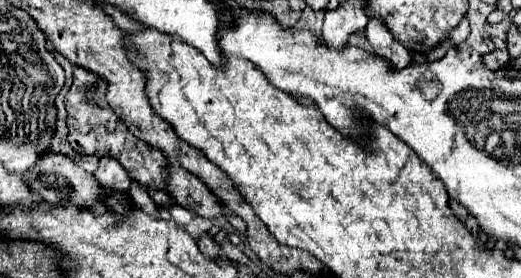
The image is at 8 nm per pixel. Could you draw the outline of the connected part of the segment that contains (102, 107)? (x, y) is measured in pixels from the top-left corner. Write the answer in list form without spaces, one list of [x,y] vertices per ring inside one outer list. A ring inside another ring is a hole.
[[[75,66],[73,70],[73,86],[69,88],[65,96],[65,108],[67,108],[67,140],[71,148],[81,154],[81,156],[111,156],[117,158],[119,164],[127,170],[127,174],[139,182],[141,186],[147,188],[161,188],[165,182],[165,170],[167,170],[167,160],[165,156],[155,150],[153,146],[145,144],[143,140],[135,138],[127,126],[109,110],[109,104],[105,102],[105,80],[89,74],[87,70],[81,70]]]

